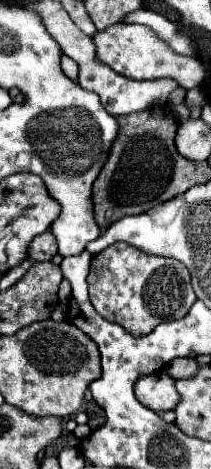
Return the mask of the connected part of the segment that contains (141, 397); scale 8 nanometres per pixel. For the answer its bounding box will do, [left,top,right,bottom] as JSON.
[134,371,180,413]

